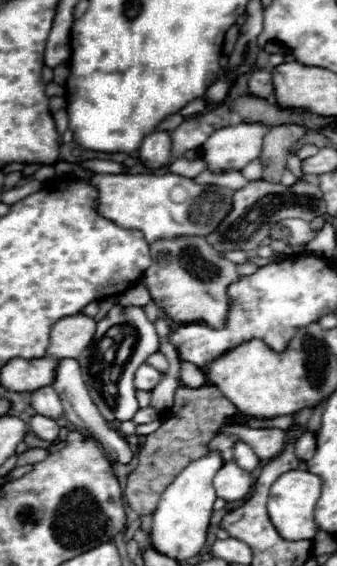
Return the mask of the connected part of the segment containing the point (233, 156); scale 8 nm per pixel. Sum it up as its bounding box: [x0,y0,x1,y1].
[201,123,267,173]

